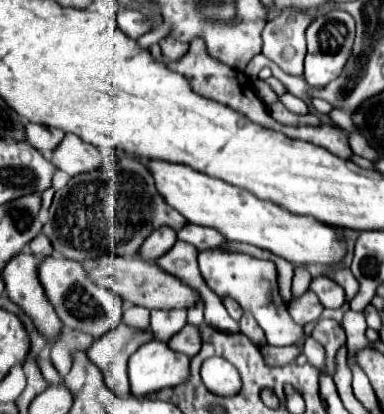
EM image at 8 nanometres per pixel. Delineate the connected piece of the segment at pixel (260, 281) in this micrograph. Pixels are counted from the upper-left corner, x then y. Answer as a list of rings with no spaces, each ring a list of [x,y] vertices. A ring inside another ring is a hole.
[[[204,249],[198,253],[198,263],[200,263],[200,273],[206,285],[220,299],[230,297],[244,311],[250,311],[254,315],[254,319],[266,333],[268,345],[276,345],[276,347],[294,345],[302,337],[302,327],[290,319],[288,306],[278,295],[276,265],[272,261],[264,261],[264,259],[252,257],[248,253],[238,253],[238,251]]]

